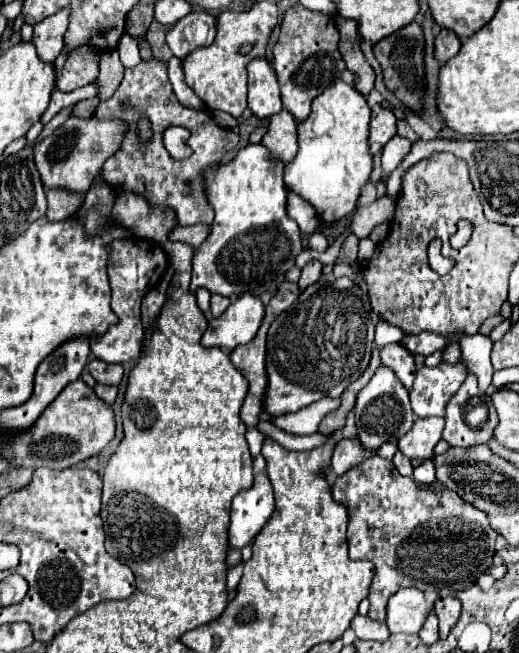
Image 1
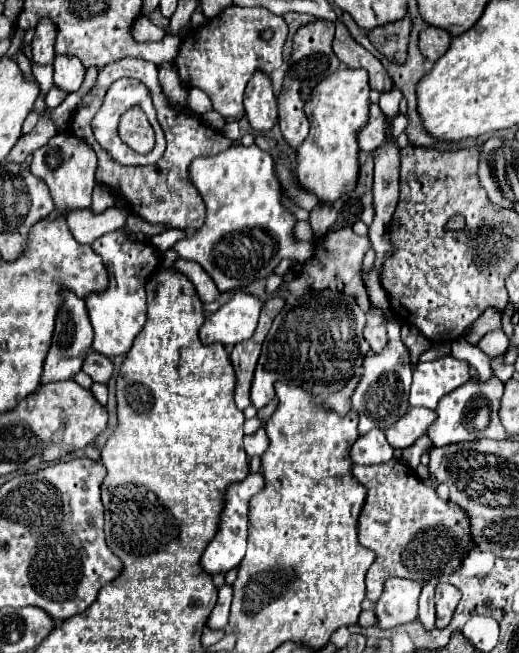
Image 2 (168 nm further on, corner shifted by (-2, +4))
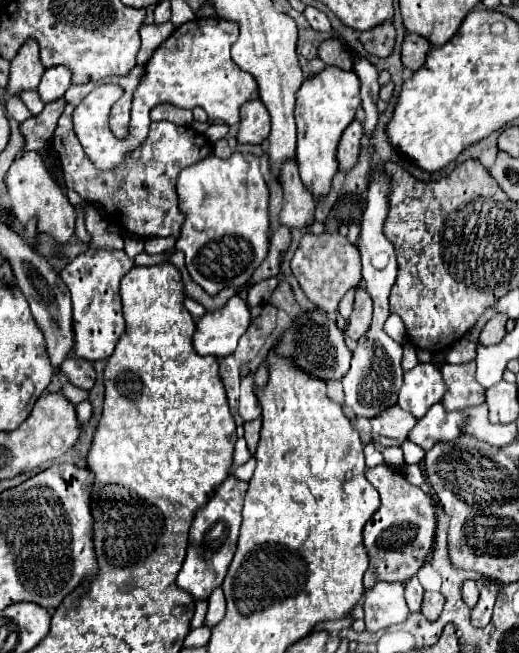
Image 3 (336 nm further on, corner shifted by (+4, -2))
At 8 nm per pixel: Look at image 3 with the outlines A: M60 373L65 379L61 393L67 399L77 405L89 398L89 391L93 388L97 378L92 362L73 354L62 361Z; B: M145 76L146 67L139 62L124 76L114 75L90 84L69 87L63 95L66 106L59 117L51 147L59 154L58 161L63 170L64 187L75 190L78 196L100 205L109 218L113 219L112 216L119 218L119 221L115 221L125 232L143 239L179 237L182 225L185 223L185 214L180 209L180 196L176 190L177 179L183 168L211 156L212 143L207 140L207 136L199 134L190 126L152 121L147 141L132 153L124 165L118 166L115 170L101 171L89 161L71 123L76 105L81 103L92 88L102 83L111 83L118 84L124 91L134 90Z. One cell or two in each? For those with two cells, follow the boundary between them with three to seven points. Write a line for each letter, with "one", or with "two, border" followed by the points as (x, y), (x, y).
A: two, border (65, 380), (77, 386), (88, 391)
B: one

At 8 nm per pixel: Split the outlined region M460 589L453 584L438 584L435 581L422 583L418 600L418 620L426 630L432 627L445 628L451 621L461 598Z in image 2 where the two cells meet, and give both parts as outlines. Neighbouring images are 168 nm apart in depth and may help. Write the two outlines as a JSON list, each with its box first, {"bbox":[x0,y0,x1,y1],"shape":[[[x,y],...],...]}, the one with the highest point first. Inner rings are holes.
[{"bbox":[418,581,436,631],"shape":[[[435,581],[422,583],[422,590],[418,600],[418,620],[421,621],[422,626],[428,631],[435,627],[436,622],[435,589]]]},{"bbox":[434,583,461,628],"shape":[[[436,583],[436,589],[434,592],[436,628],[445,628],[445,626],[449,624],[461,595],[460,589],[457,589],[453,584]]]}]

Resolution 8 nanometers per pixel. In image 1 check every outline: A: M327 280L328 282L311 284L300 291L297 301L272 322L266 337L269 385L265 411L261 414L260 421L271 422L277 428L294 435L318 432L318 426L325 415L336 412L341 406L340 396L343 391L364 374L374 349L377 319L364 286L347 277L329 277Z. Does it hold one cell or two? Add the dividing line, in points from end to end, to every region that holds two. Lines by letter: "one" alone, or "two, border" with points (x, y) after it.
A: two, border (339, 397), (320, 397), (312, 404), (300, 407), (294, 412), (279, 415), (265, 411)

